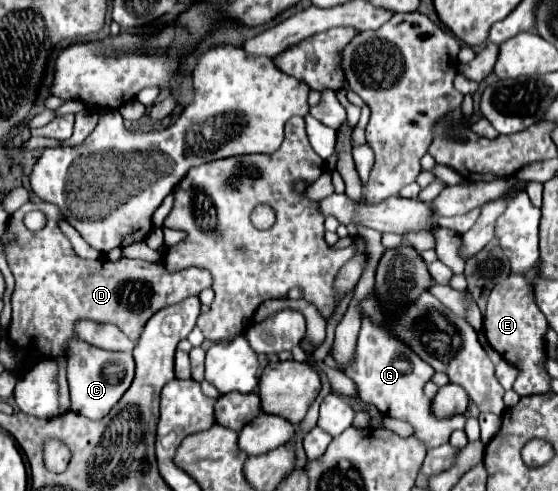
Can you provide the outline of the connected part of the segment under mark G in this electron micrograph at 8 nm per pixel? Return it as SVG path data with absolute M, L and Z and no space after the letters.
M363 318L363 326L357 340L355 362L347 366L345 374L355 382L357 396L381 410L381 414L405 420L413 426L413 436L419 438L427 450L449 442L453 430L465 426L465 416L453 416L447 420L437 420L431 414L431 400L423 396L423 386L431 380L435 370L427 362L423 362L413 350L407 350L399 338L389 334L385 328L375 326L371 318Z

